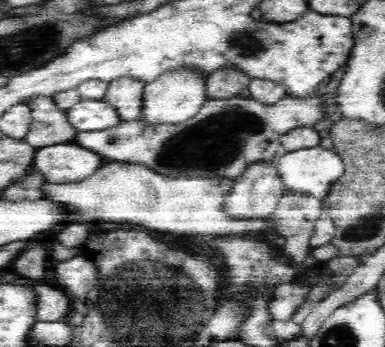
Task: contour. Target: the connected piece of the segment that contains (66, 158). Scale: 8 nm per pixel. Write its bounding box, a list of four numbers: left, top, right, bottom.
[33,142,106,182]

